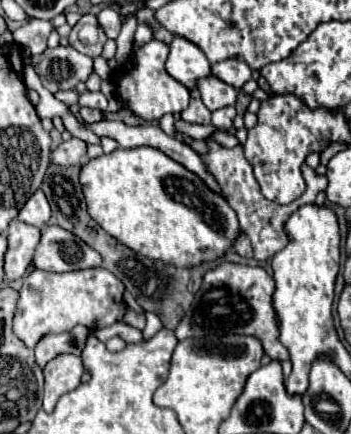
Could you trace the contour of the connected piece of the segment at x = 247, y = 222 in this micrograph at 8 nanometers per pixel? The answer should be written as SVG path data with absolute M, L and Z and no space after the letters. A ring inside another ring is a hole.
M211 138L205 140L205 142L207 142L207 148L209 148L209 150L207 150L205 154L201 154L201 160L203 160L207 172L209 172L209 174L215 178L215 182L219 184L223 198L225 198L225 200L229 202L229 206L233 206L233 210L237 212L241 230L245 232L245 236L247 236L247 238L251 240L251 244L253 244L253 256L255 256L257 260L261 260L261 262L271 260L273 254L275 254L277 250L281 250L281 246L285 246L285 242L287 242L285 234L281 236L285 218L289 218L289 214L293 214L293 210L297 210L299 206L309 204L309 202L315 202L315 196L317 196L321 190L327 188L327 178L325 178L325 176L317 176L313 168L309 168L307 164L303 164L303 166L301 166L301 172L303 172L303 178L305 178L305 184L307 184L303 196L297 198L297 200L293 200L293 202L287 204L287 206L281 206L281 204L269 202L269 200L261 194L261 190L259 190L259 186L257 186L257 180L255 180L255 176L253 176L251 164L249 164L247 158L243 156L243 146L225 148L225 146L217 144L217 142L211 140ZM265 228L271 228L275 236L271 236L271 238L269 238L269 236L263 236L263 230L265 230Z

